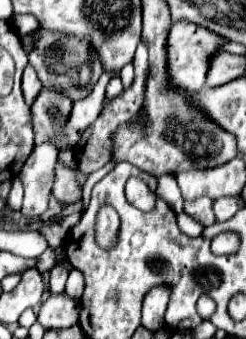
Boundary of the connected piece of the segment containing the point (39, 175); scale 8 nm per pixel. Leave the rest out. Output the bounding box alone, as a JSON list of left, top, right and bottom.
[19,145,57,217]

